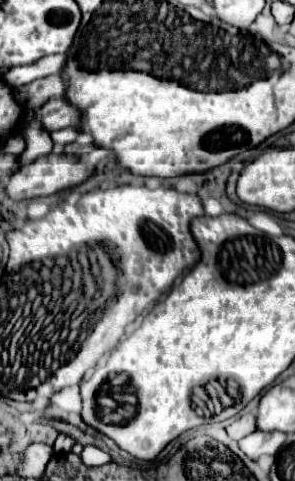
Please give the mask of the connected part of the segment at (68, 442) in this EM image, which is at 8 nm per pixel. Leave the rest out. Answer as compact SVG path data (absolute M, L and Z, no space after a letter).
M60 434L60 436L56 438L56 442L54 442L54 450L56 450L58 454L60 454L60 452L70 452L74 444L76 444L74 438L70 438L70 436L66 436L66 434Z

